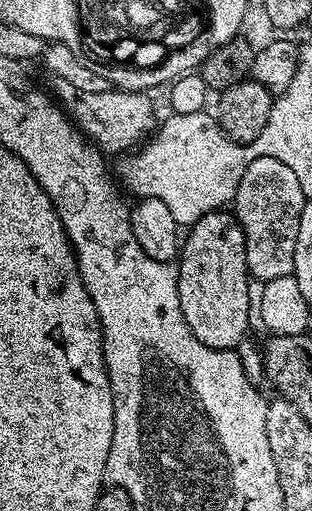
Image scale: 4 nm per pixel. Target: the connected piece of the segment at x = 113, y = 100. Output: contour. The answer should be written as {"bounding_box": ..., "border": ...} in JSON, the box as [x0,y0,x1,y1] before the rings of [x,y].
{"bounding_box":[55,78,154,156],"border":[[[62,78],[56,79],[55,85],[57,85],[57,94],[61,97],[57,98],[65,114],[85,138],[96,143],[106,155],[121,156],[132,151],[136,147],[133,145],[136,142],[144,143],[154,129],[153,102],[149,99],[152,97],[148,93],[140,94],[116,88],[103,92],[83,92],[80,88],[75,88],[75,84],[67,84],[67,80]]]}

